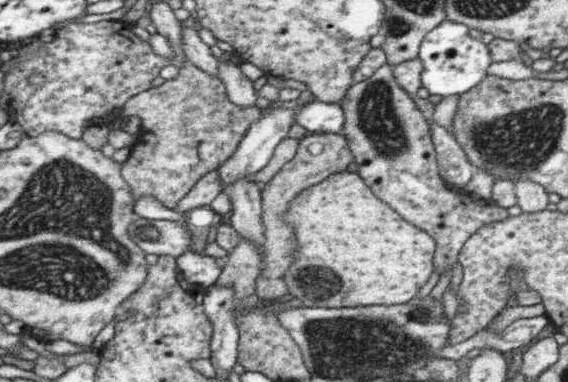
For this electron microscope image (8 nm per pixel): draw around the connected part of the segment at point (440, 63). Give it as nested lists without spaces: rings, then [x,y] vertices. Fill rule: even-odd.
[[[451,20],[435,26],[421,42],[418,58],[422,61],[422,86],[433,95],[461,95],[475,87],[491,65],[487,44],[469,35],[469,26]]]

